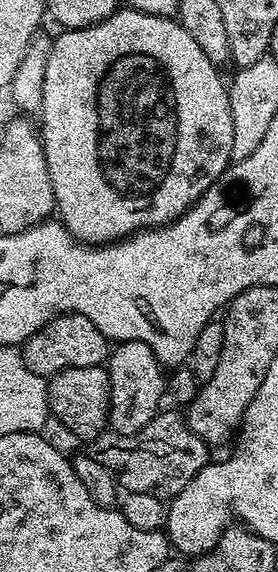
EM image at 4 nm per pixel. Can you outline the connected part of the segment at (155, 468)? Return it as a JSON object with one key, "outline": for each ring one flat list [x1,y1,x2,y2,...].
{"outline":[[172,411,158,412,150,424,133,436,121,436,112,430,102,432,88,445,88,455,108,470,126,493,155,494,155,498,168,501,179,495,183,486,211,460,210,445,193,432,190,421,186,417,184,420,180,411]]}

